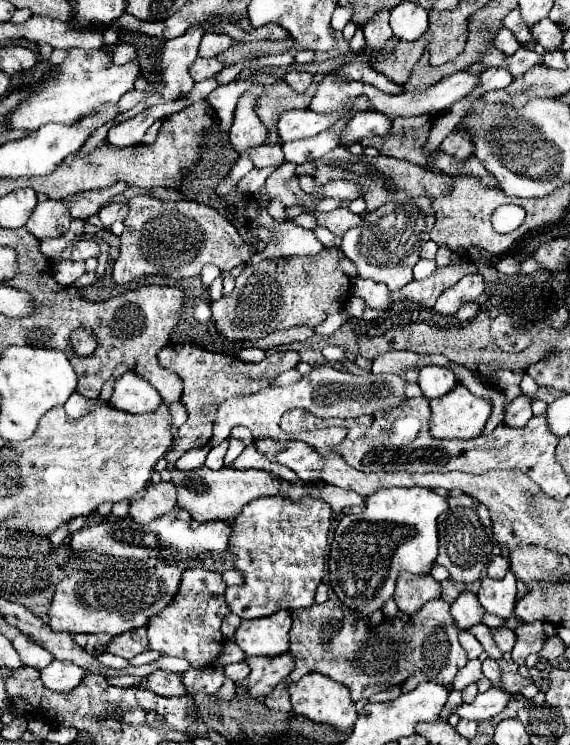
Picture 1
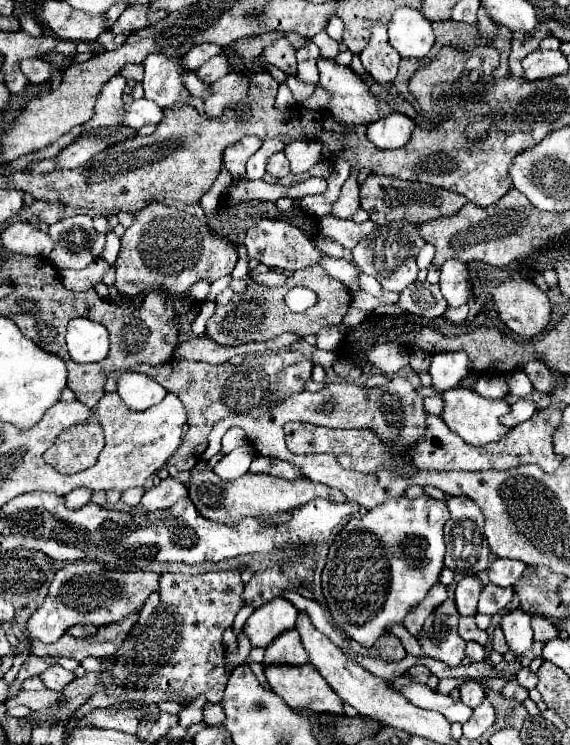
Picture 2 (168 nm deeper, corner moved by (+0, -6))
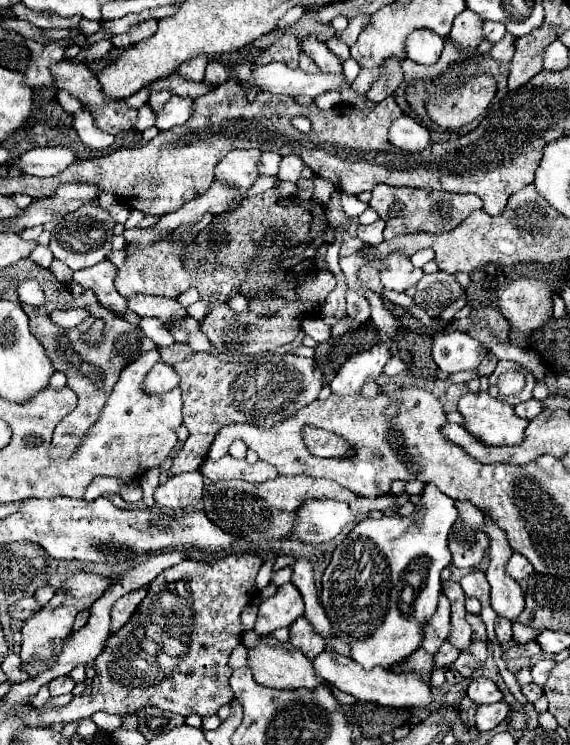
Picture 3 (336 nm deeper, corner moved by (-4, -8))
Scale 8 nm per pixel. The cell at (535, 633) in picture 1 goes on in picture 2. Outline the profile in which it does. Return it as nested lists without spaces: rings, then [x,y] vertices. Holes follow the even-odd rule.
[[[514,609],[502,615],[500,627],[506,635],[508,647],[516,651],[516,659],[522,657],[524,651],[532,647],[532,627],[530,627],[530,615],[524,613],[522,609]]]

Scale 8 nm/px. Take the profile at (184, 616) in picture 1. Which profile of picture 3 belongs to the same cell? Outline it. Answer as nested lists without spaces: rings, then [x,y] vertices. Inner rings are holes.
[[[238,553],[228,555],[218,561],[200,563],[200,561],[182,561],[158,575],[148,585],[146,599],[138,605],[132,619],[114,635],[108,637],[106,647],[98,659],[94,659],[96,675],[93,678],[92,692],[86,697],[72,697],[72,701],[64,707],[54,707],[46,711],[38,711],[30,707],[22,711],[26,715],[26,723],[30,727],[42,723],[70,723],[82,717],[90,717],[96,711],[104,713],[136,713],[144,705],[154,705],[164,711],[172,711],[178,715],[214,715],[224,703],[234,699],[228,679],[232,669],[228,665],[230,651],[242,641],[242,625],[240,613],[250,603],[256,593],[256,573],[262,567],[262,559],[258,555]]]

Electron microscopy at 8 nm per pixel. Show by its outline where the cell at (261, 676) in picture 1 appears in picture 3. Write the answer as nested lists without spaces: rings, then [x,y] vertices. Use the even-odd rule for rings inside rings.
[[[304,617],[296,619],[292,625],[290,625],[290,637],[288,641],[298,647],[308,659],[316,659],[322,651],[324,651],[324,643],[322,643],[322,637],[310,629],[310,623],[306,623]]]

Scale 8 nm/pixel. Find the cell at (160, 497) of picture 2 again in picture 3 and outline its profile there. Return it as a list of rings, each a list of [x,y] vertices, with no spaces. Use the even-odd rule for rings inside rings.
[[[200,471],[194,473],[180,473],[168,477],[164,485],[160,485],[154,493],[156,505],[172,507],[172,509],[190,509],[198,503],[204,491],[204,477]]]

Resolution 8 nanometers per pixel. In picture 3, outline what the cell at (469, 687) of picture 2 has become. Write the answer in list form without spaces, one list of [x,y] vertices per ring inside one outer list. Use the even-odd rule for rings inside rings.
[[[484,677],[474,679],[474,681],[468,685],[466,695],[468,695],[476,705],[502,701],[502,693],[500,693],[500,689],[496,687],[496,683],[490,681],[490,679],[484,679]]]

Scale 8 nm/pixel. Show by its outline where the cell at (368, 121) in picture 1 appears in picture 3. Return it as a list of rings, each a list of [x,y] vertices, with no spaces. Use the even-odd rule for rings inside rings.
[[[402,115],[392,121],[390,125],[390,143],[404,149],[404,151],[422,151],[430,145],[428,131],[416,123],[412,117]]]

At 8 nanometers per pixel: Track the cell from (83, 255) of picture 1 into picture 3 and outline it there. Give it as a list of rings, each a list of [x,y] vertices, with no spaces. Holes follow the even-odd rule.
[[[86,205],[74,213],[64,215],[56,227],[52,229],[52,239],[50,239],[50,249],[54,253],[56,259],[60,259],[62,263],[66,263],[72,271],[80,271],[86,267],[92,267],[96,263],[100,263],[112,249],[112,229],[114,229],[114,221],[110,219],[110,215],[94,205]]]

